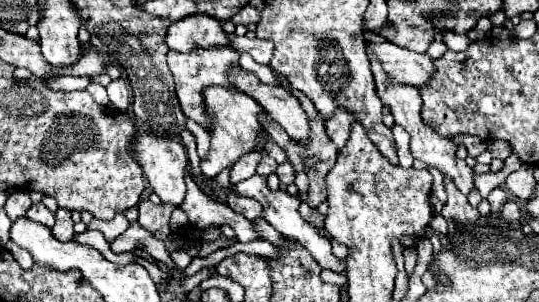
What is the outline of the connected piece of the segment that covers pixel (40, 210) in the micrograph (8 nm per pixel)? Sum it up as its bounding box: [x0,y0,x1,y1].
[27,204,55,228]

